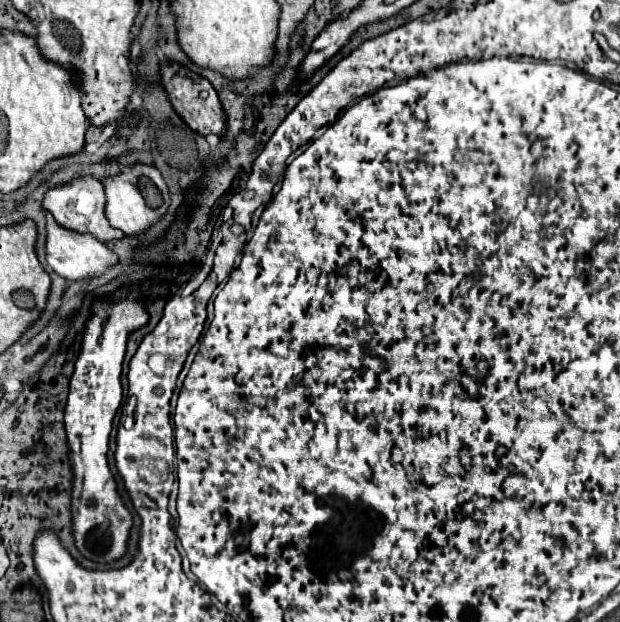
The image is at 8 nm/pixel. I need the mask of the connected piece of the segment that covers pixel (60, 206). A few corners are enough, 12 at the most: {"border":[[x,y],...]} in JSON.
{"border":[[92,178],[46,192],[44,208],[68,230],[100,242],[124,238],[104,216],[104,188]]}

